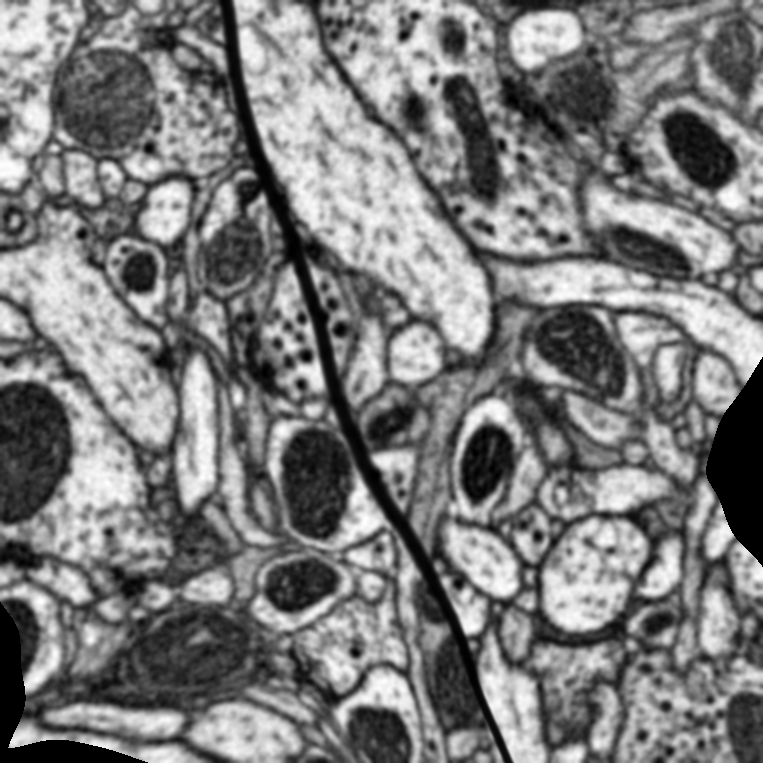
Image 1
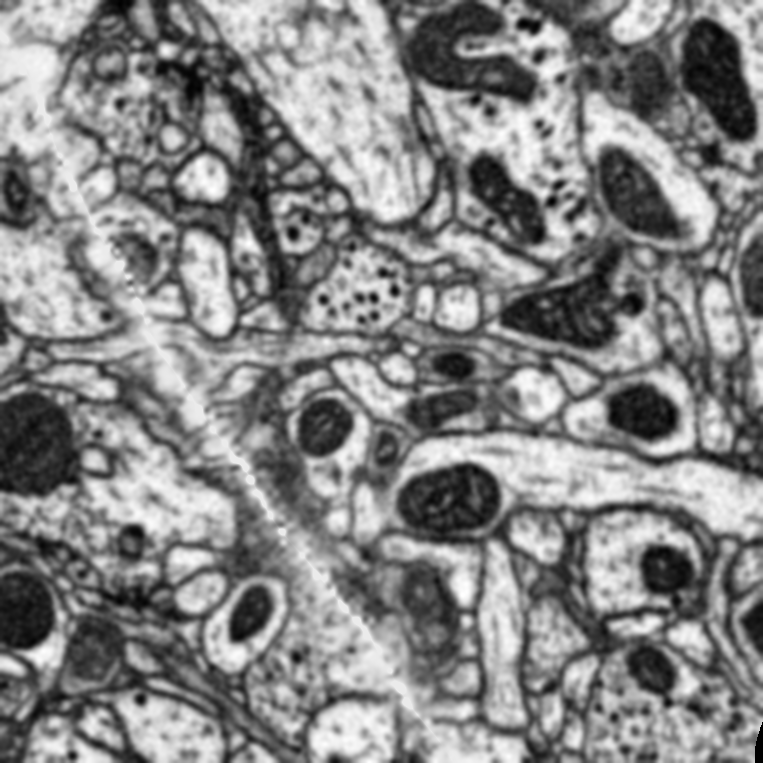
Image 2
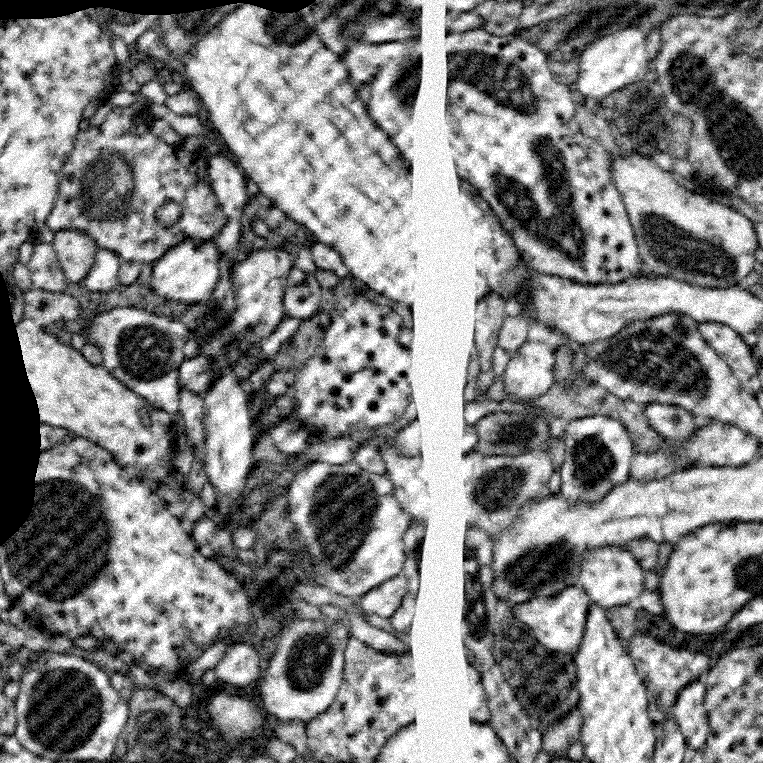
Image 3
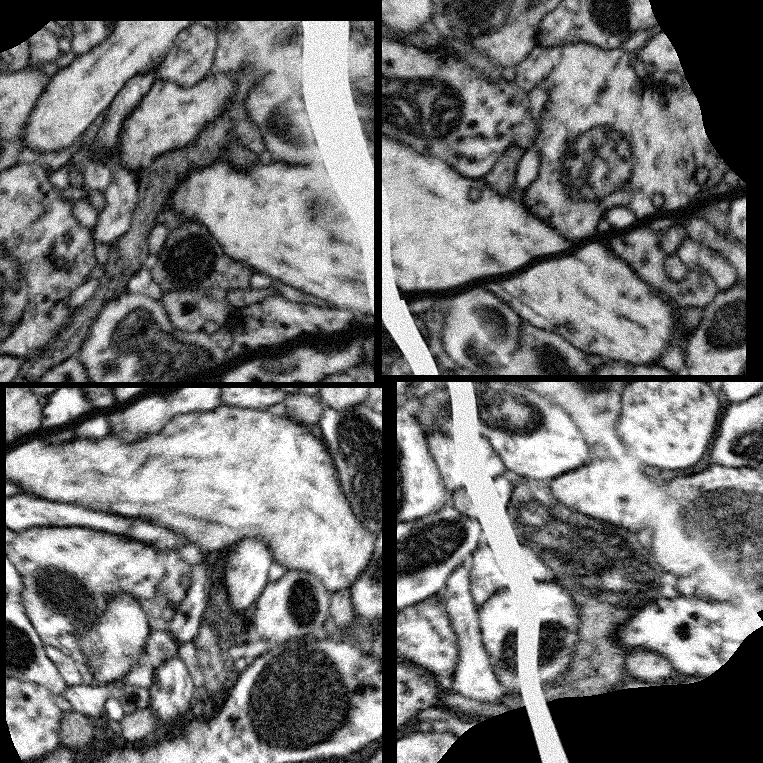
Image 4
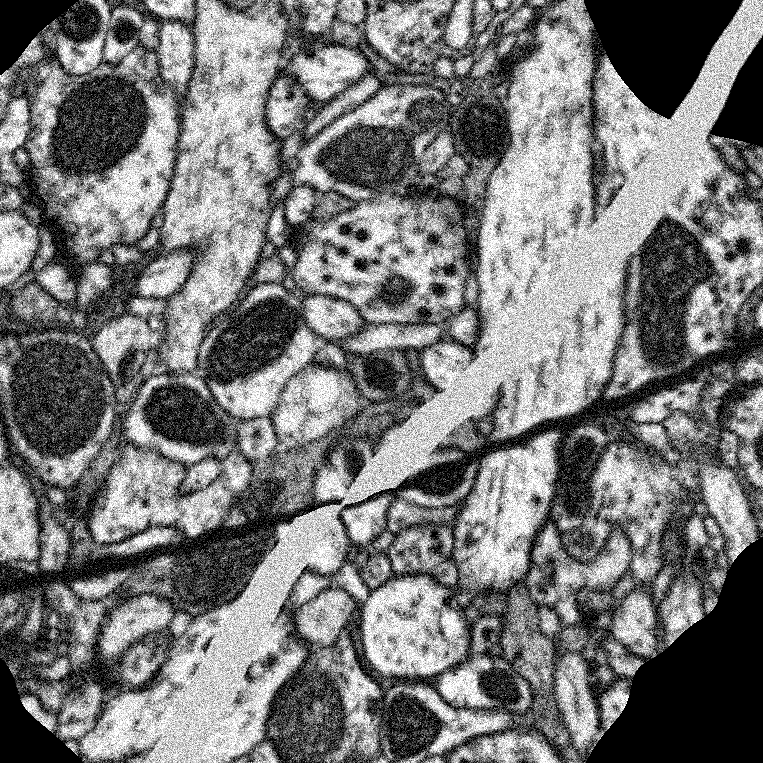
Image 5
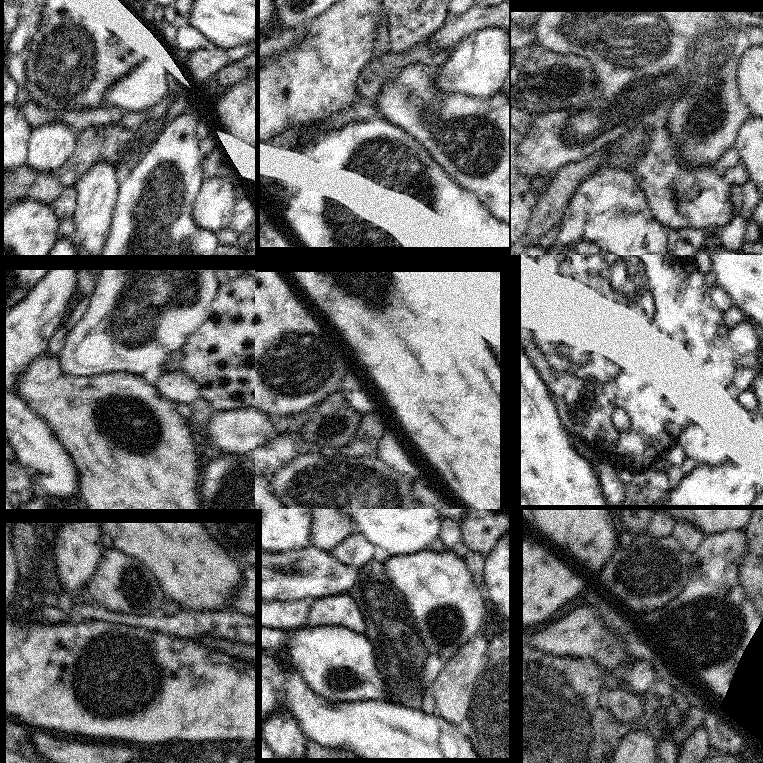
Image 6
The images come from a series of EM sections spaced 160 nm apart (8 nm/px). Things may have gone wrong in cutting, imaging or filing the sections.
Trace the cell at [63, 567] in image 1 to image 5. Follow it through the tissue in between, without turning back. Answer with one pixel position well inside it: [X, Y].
[54, 279]

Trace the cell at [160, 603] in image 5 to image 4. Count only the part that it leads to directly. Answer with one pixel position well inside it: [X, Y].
[650, 667]

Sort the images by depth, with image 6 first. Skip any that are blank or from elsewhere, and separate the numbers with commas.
6, 4, 5, 1, 3, 2

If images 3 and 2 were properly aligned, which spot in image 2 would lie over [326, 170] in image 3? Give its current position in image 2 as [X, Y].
[340, 108]

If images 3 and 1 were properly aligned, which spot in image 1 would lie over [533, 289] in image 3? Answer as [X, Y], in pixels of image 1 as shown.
[430, 243]

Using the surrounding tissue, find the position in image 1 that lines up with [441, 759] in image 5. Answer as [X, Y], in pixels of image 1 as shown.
[708, 622]

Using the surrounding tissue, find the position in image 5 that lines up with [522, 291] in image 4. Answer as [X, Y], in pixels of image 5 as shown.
[477, 492]

